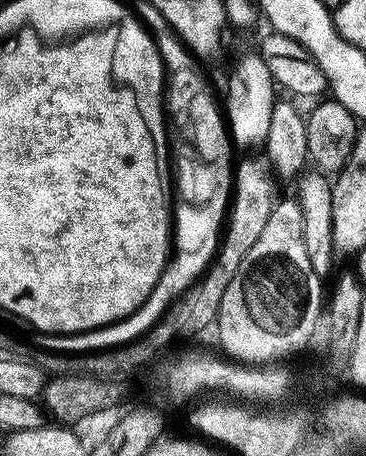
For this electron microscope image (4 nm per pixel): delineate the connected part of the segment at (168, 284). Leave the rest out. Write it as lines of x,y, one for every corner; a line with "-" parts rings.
224,188
216,192
210,204
188,206
188,202
179,199
172,208
172,255
166,261
166,268
160,274
152,294
124,320
116,324
108,324
105,328
94,328
90,332
76,332
73,334
38,334
32,340
33,347
42,352
55,354
87,354
97,353
99,350
117,348
149,332
155,323
162,319
167,308
210,268
219,249
220,233
224,228
224,221
228,216
228,205
232,200
232,188

